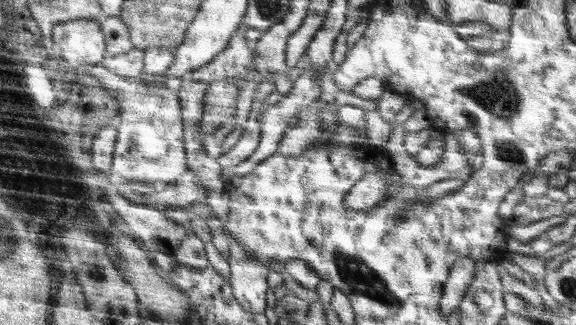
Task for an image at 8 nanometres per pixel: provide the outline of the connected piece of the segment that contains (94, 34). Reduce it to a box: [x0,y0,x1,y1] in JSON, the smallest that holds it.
[52,18,104,67]

